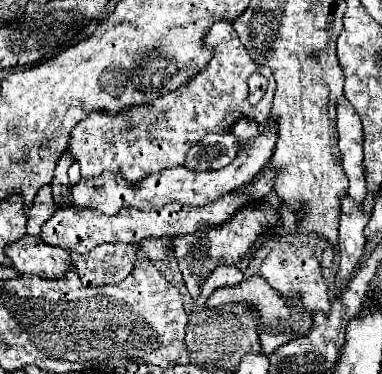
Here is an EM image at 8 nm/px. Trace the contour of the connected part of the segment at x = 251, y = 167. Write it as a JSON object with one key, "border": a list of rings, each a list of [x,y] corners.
{"border":[[[274,129],[266,135],[262,133],[252,141],[252,145],[238,153],[238,157],[220,171],[210,173],[194,173],[186,167],[172,167],[166,171],[160,171],[156,175],[146,175],[138,185],[126,183],[120,175],[114,173],[102,173],[92,179],[80,179],[76,185],[70,187],[70,209],[88,209],[88,211],[100,211],[104,215],[116,215],[120,209],[136,207],[140,211],[150,211],[156,207],[164,207],[168,203],[188,203],[192,207],[204,207],[222,195],[234,191],[236,187],[248,183],[270,159],[274,151]]]}

